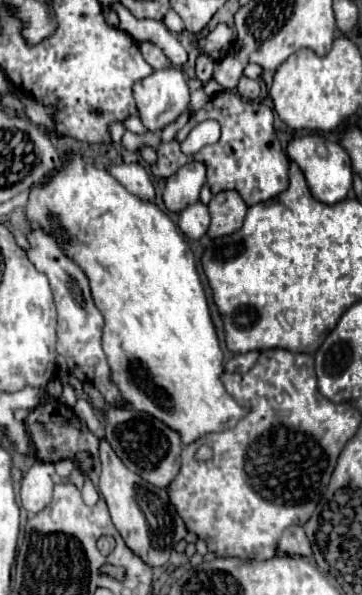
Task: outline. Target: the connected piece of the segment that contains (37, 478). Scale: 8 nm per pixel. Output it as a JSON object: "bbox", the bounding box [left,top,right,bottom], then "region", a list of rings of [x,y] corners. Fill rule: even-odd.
{"bbox":[19,461,55,513],"region":[[[35,461],[33,467],[21,479],[19,497],[29,513],[39,513],[51,503],[55,485],[55,467],[49,461]]]}

